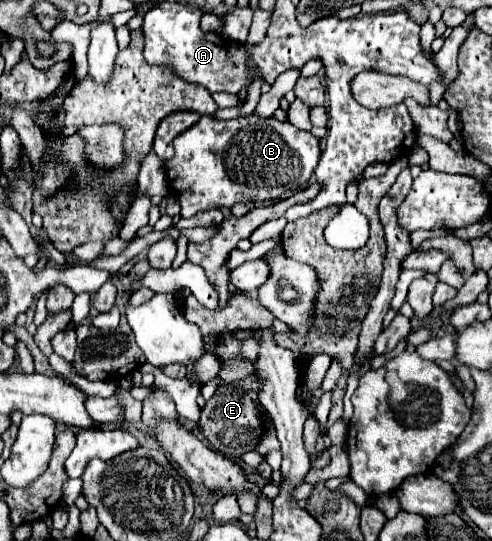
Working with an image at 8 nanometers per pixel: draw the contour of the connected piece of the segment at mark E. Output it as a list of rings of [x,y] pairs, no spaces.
[[[255,375],[243,381],[237,381],[233,385],[219,387],[211,397],[211,401],[201,411],[199,423],[201,423],[201,433],[205,441],[213,451],[225,455],[227,459],[237,461],[243,453],[253,451],[257,441],[261,439],[263,421],[261,421],[261,407],[257,401],[257,387],[259,387],[259,381]]]

